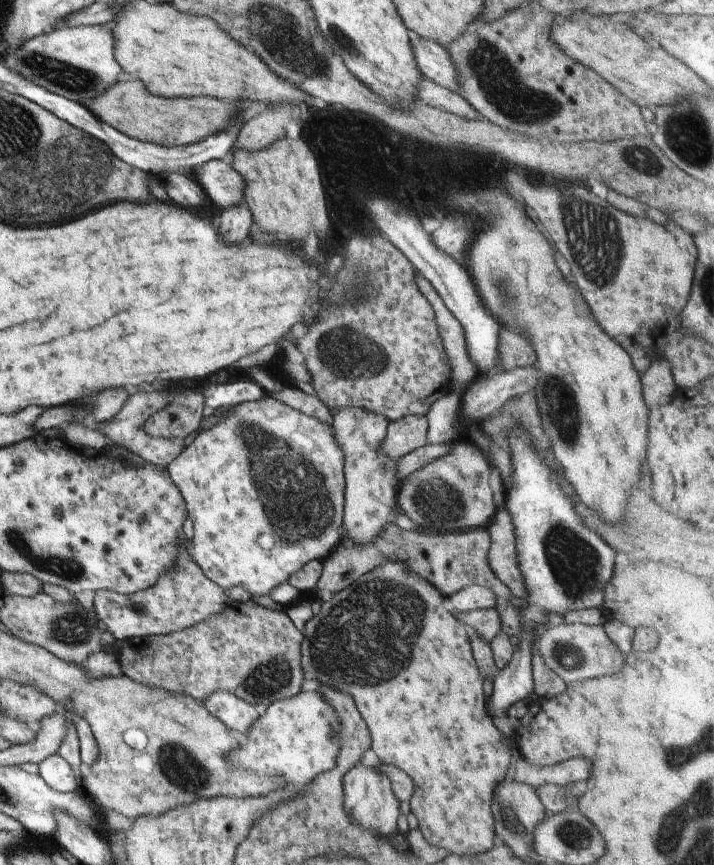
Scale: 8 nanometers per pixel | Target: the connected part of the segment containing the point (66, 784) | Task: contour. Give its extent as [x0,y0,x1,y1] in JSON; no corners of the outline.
[39,753,78,794]

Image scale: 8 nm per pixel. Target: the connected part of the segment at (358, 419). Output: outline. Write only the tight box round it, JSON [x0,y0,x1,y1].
[331,407,400,546]

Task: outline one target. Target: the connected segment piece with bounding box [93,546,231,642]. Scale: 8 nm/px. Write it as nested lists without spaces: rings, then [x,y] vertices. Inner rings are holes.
[[[186,548],[178,550],[178,564],[158,580],[150,588],[136,591],[129,595],[123,595],[116,591],[96,591],[93,601],[94,616],[103,628],[110,632],[117,641],[126,638],[138,638],[138,636],[154,636],[156,634],[170,634],[185,628],[190,628],[202,620],[208,620],[210,616],[216,616],[224,612],[231,601],[215,582],[206,578],[206,574],[190,555]]]

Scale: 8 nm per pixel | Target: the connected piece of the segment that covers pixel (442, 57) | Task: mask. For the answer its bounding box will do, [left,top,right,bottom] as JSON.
[412,36,458,92]

